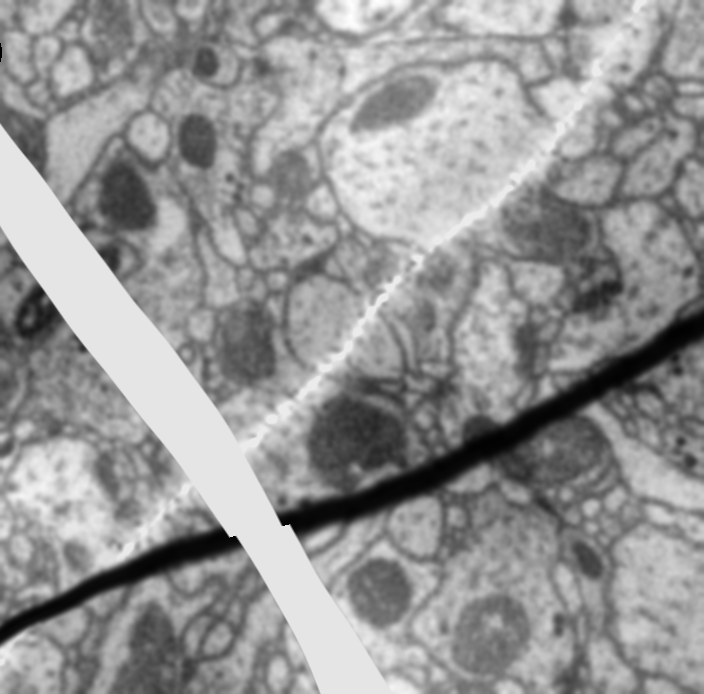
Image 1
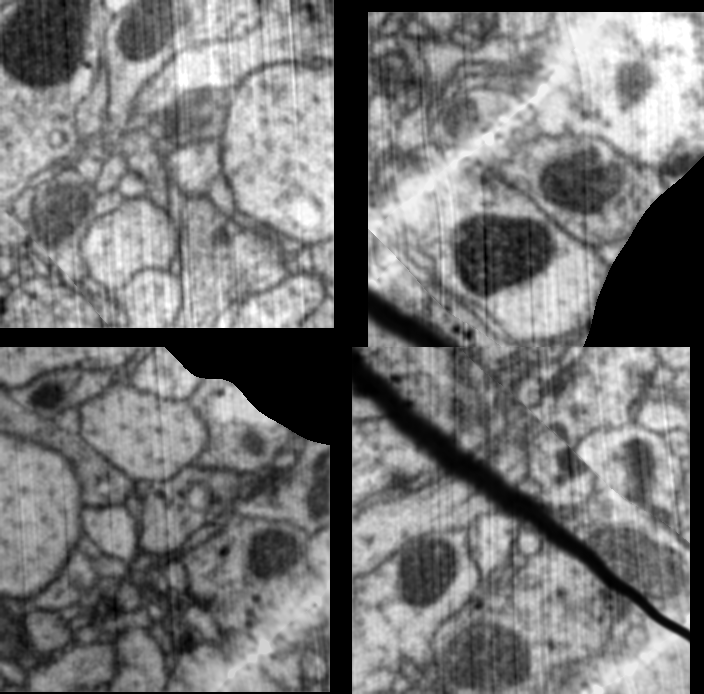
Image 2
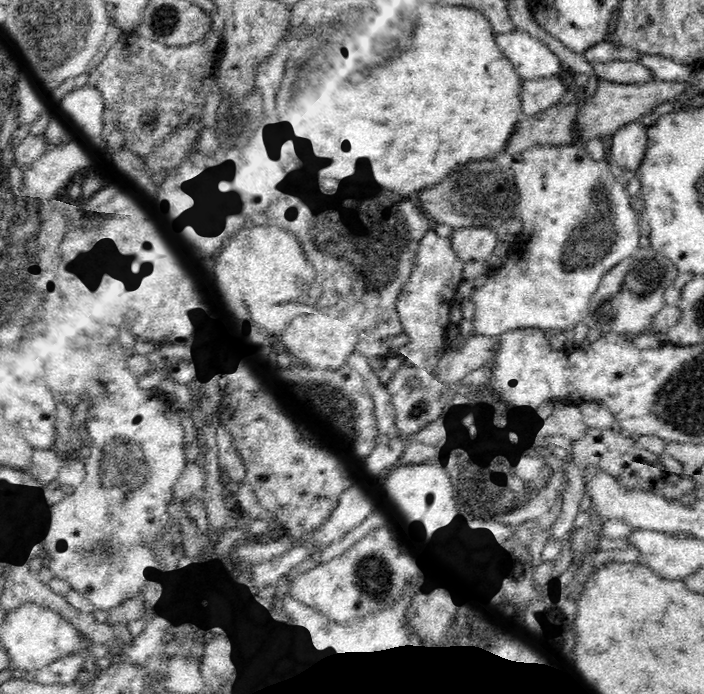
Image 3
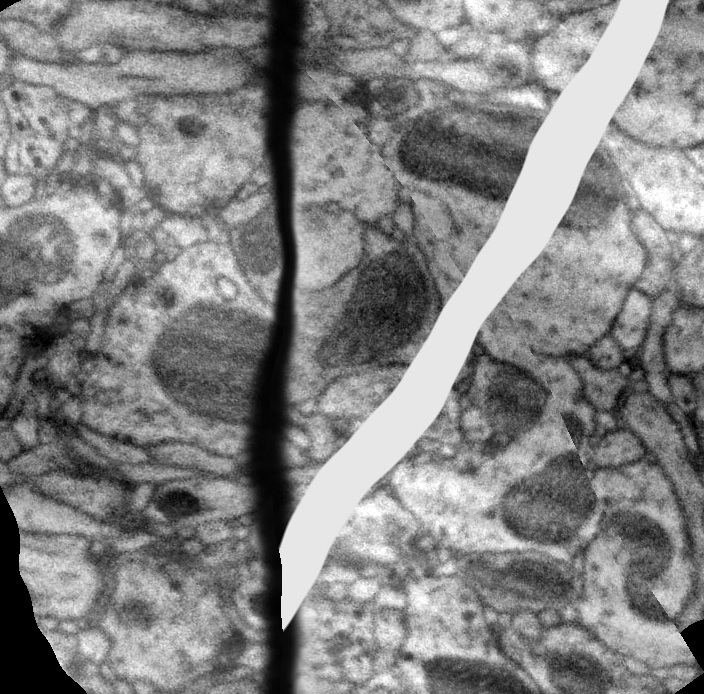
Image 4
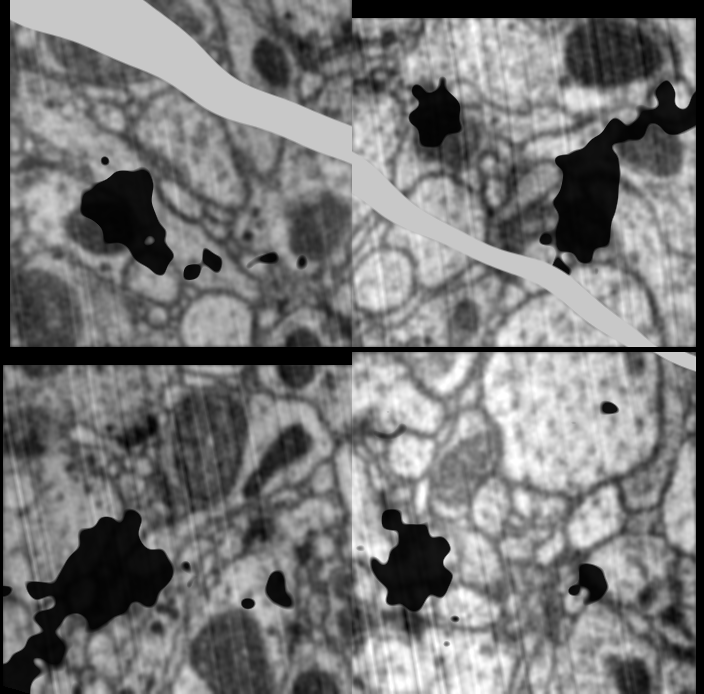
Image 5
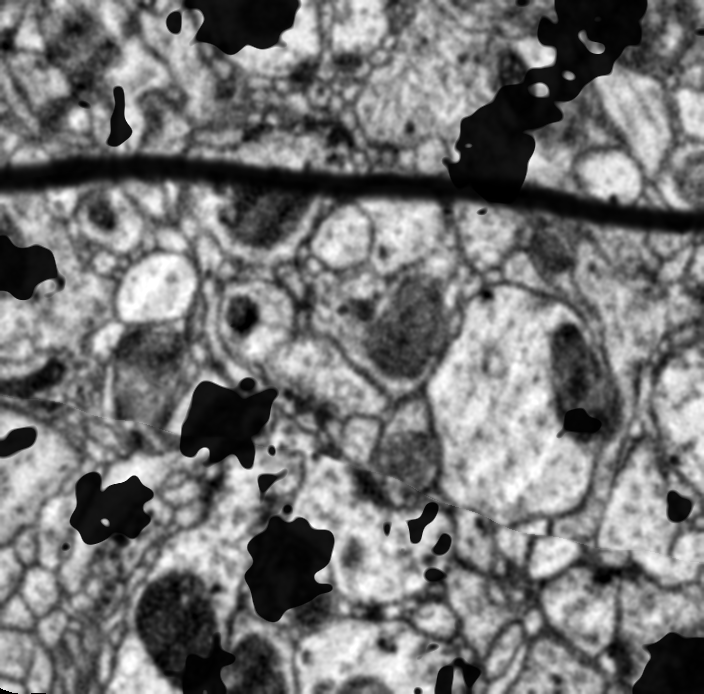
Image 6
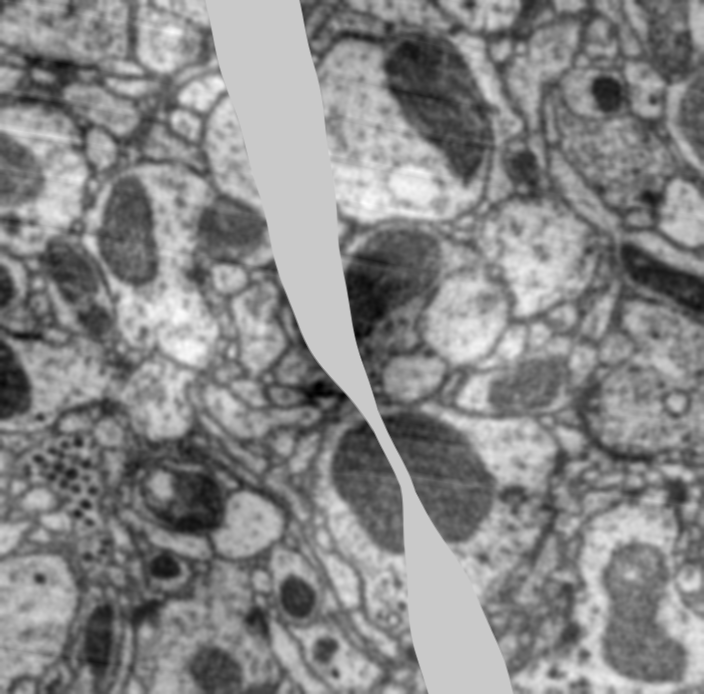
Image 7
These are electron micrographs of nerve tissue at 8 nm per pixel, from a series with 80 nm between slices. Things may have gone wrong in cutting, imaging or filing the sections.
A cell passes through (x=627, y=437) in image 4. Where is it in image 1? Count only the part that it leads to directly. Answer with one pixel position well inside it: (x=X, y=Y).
(x=693, y=196)

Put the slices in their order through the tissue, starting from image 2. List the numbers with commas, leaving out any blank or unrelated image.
2, 5, 1, 6, 3, 7, 4

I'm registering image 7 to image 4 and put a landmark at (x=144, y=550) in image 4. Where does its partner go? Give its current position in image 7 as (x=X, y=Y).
(x=267, y=638)

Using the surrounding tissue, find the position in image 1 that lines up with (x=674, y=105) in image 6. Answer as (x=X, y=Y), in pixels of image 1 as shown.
(x=67, y=107)

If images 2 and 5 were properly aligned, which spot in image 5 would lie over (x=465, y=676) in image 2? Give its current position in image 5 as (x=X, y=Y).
(x=20, y=292)

